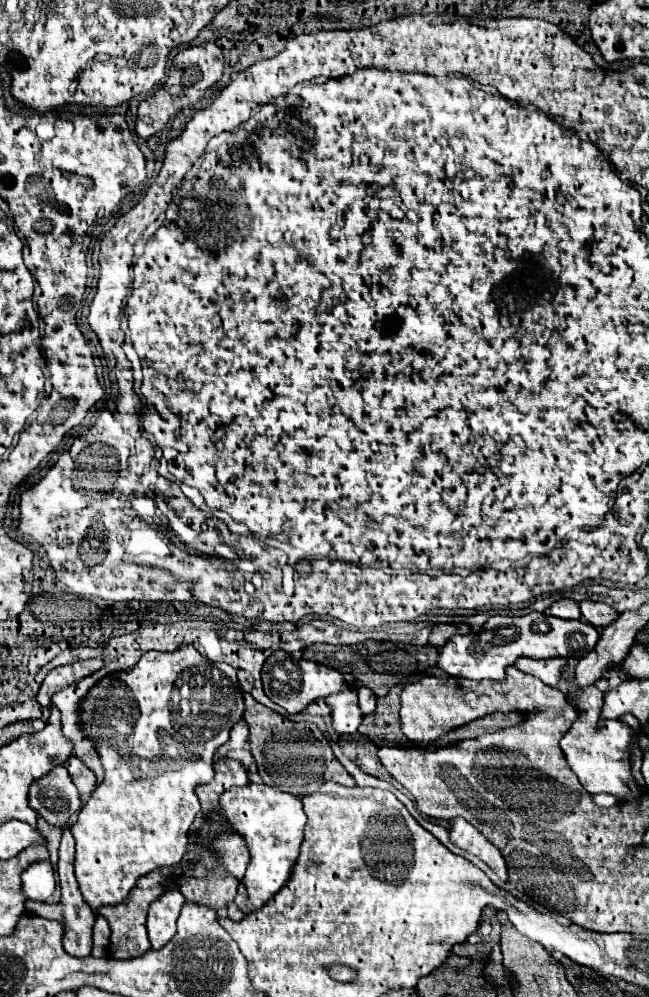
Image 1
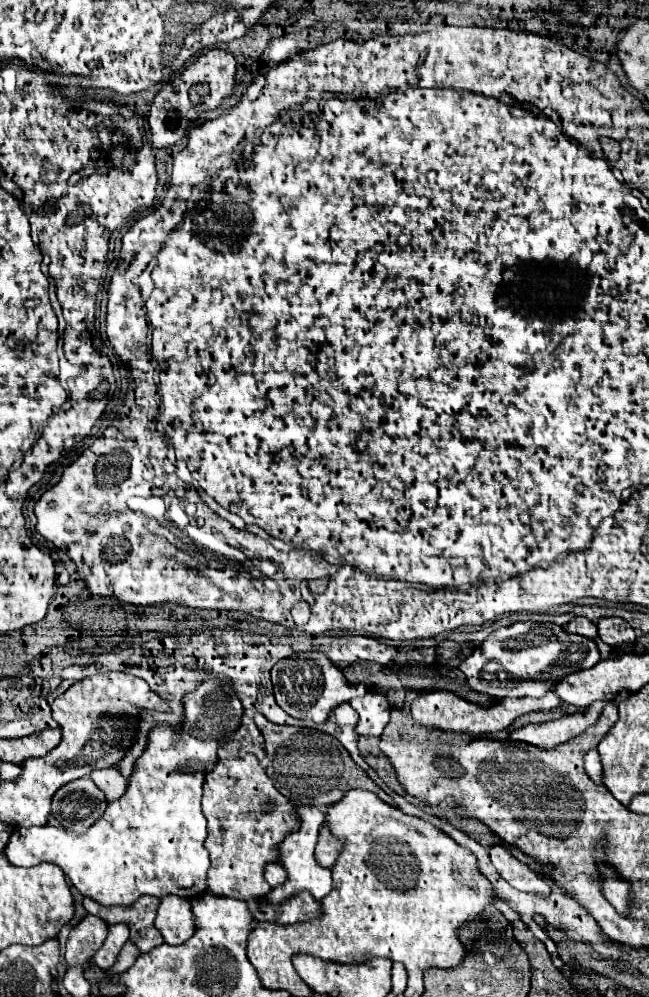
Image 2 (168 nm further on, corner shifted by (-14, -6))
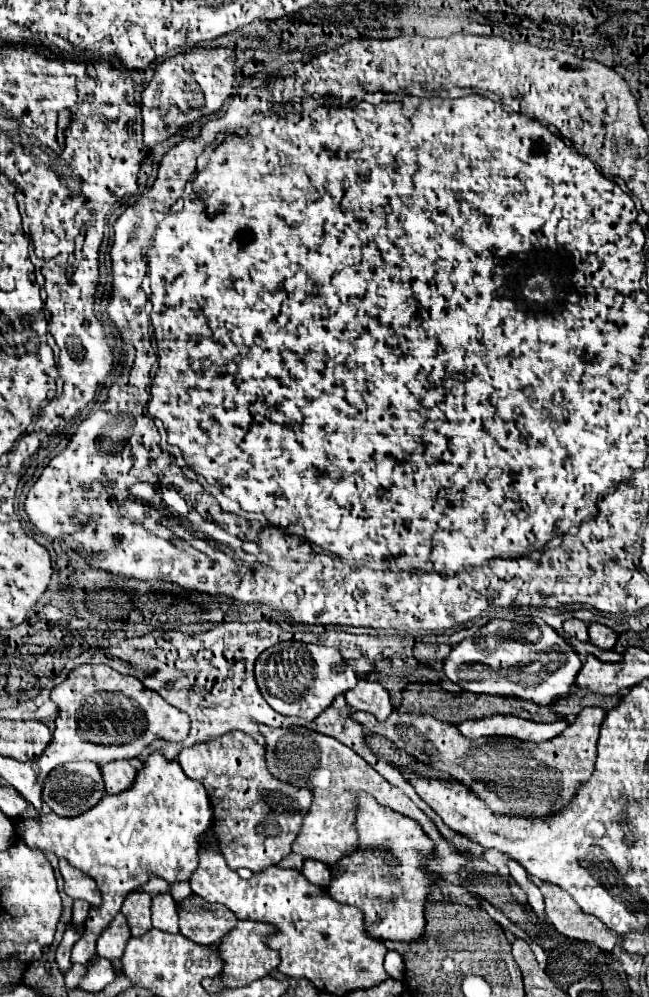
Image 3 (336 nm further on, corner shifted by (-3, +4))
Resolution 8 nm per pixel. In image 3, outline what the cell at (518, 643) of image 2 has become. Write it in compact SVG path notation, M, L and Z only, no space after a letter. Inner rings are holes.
M535 616L515 620L489 620L473 638L459 642L445 658L445 674L467 692L515 696L547 706L571 692L581 668L579 654L547 622ZM509 670L519 670L519 682L511 680Z

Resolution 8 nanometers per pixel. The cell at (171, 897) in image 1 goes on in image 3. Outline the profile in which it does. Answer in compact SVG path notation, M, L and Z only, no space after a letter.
M169 892L153 896L151 914L153 914L153 928L169 932L169 934L177 934L179 932L179 926L177 926L177 920L179 920L177 904L175 904L175 900L173 900L173 896Z

